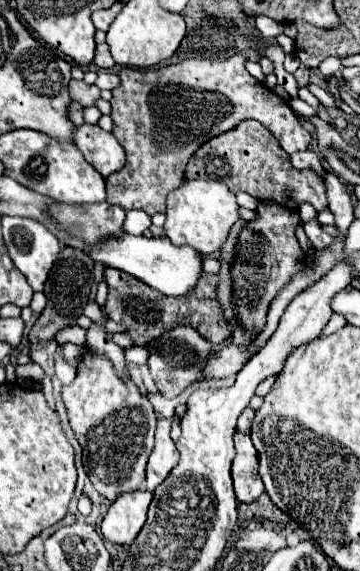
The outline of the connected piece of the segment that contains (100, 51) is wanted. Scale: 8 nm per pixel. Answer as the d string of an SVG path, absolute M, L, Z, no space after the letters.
M96 32L96 56L92 60L98 68L114 68L114 60L108 52L108 44L106 44L106 32Z

